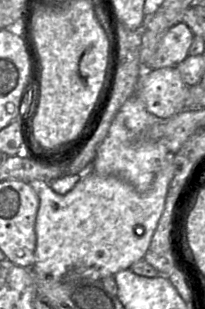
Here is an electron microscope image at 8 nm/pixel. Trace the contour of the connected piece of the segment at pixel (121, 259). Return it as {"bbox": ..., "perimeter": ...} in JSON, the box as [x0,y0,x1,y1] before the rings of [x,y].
{"bbox":[29,155,175,282],"perimeter":[[[174,155],[169,156],[156,174],[149,189],[139,193],[129,183],[114,177],[100,176],[90,169],[66,194],[57,194],[42,180],[29,184],[39,197],[39,208],[35,222],[35,262],[30,268],[35,279],[64,282],[76,278],[102,280],[129,269],[142,259],[149,250],[152,236],[162,215],[170,182],[175,174]]]}

